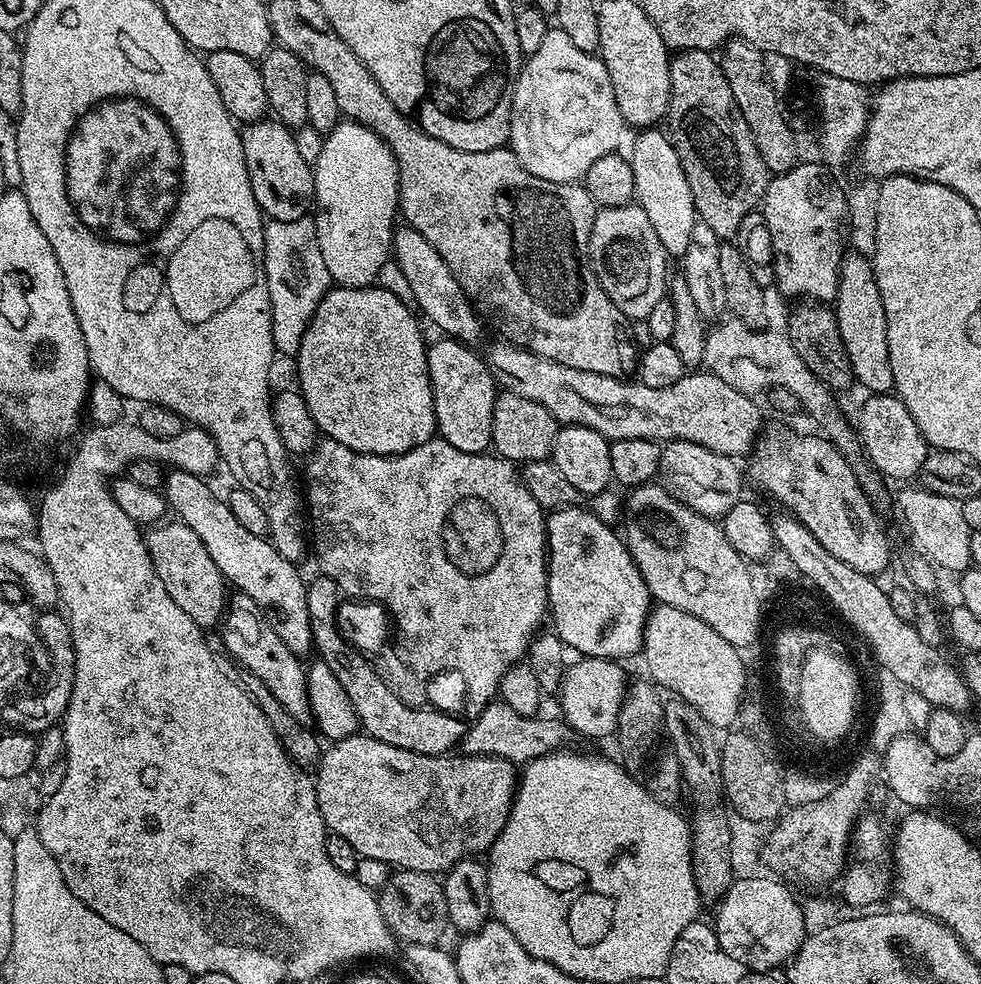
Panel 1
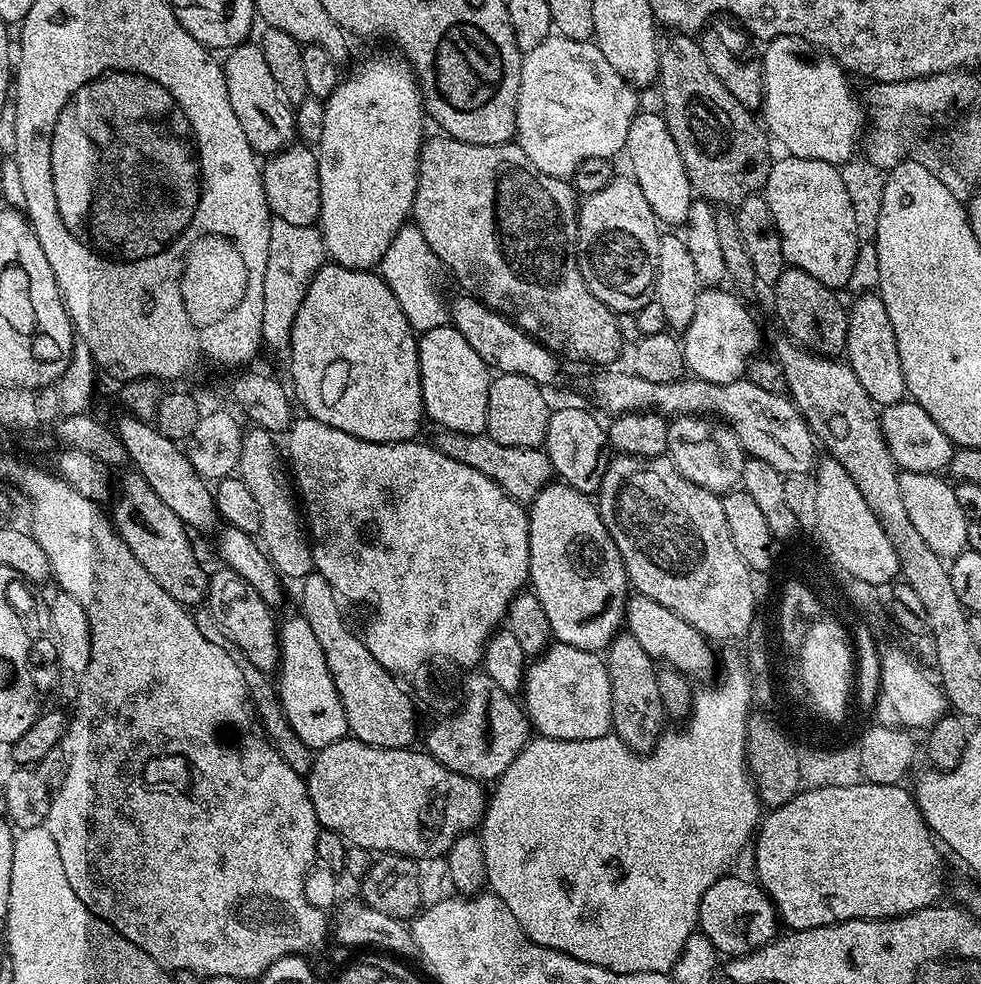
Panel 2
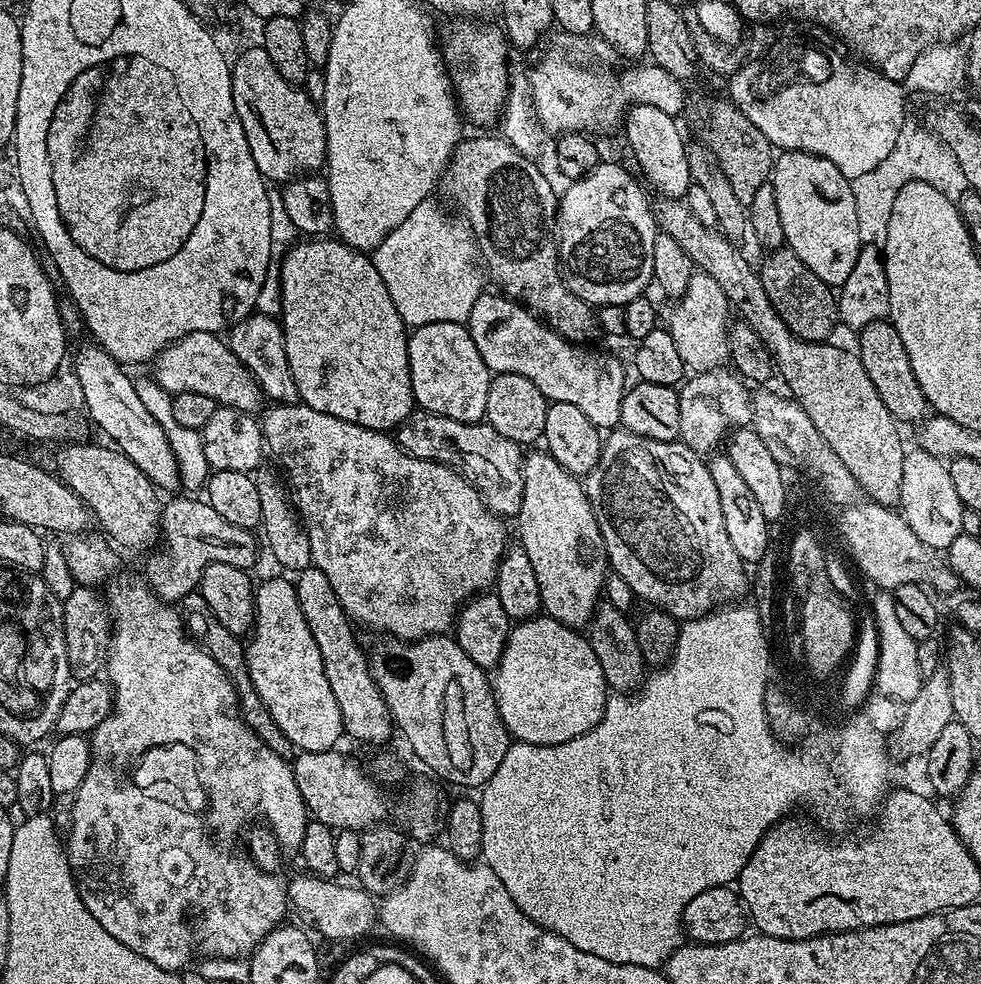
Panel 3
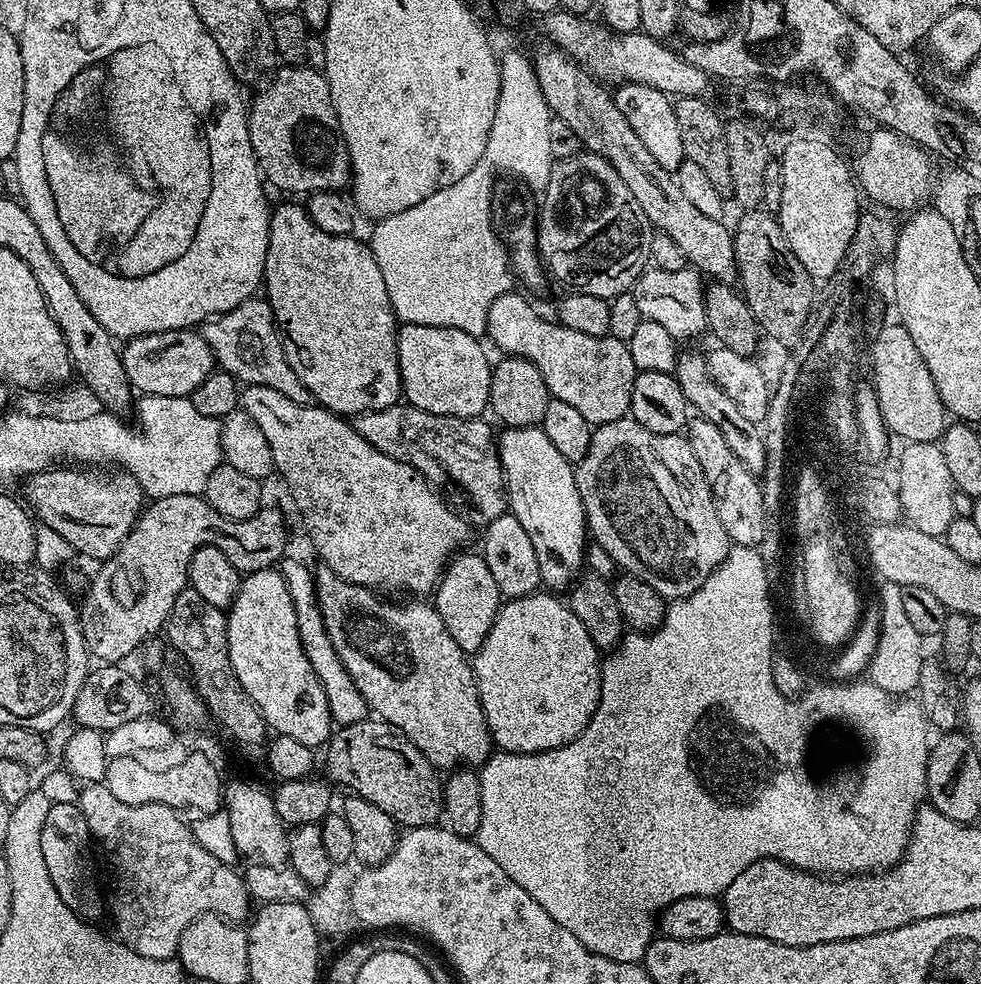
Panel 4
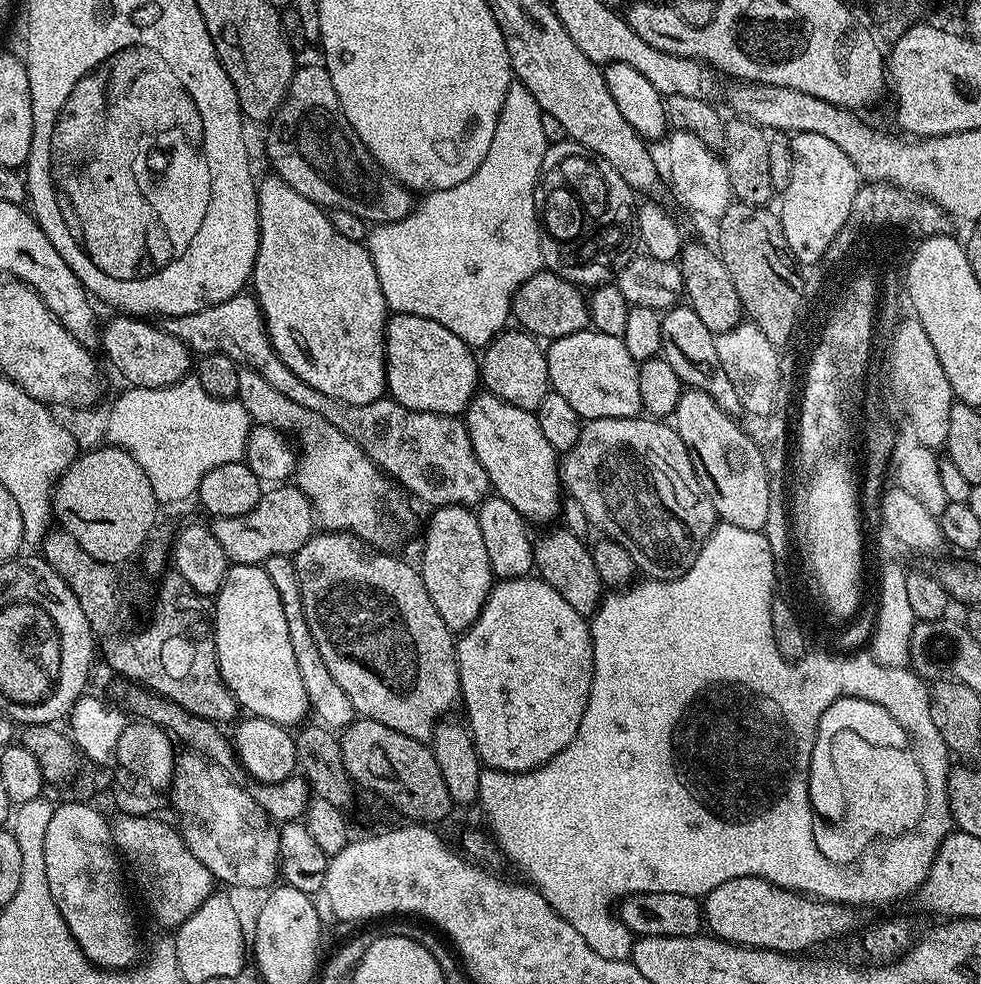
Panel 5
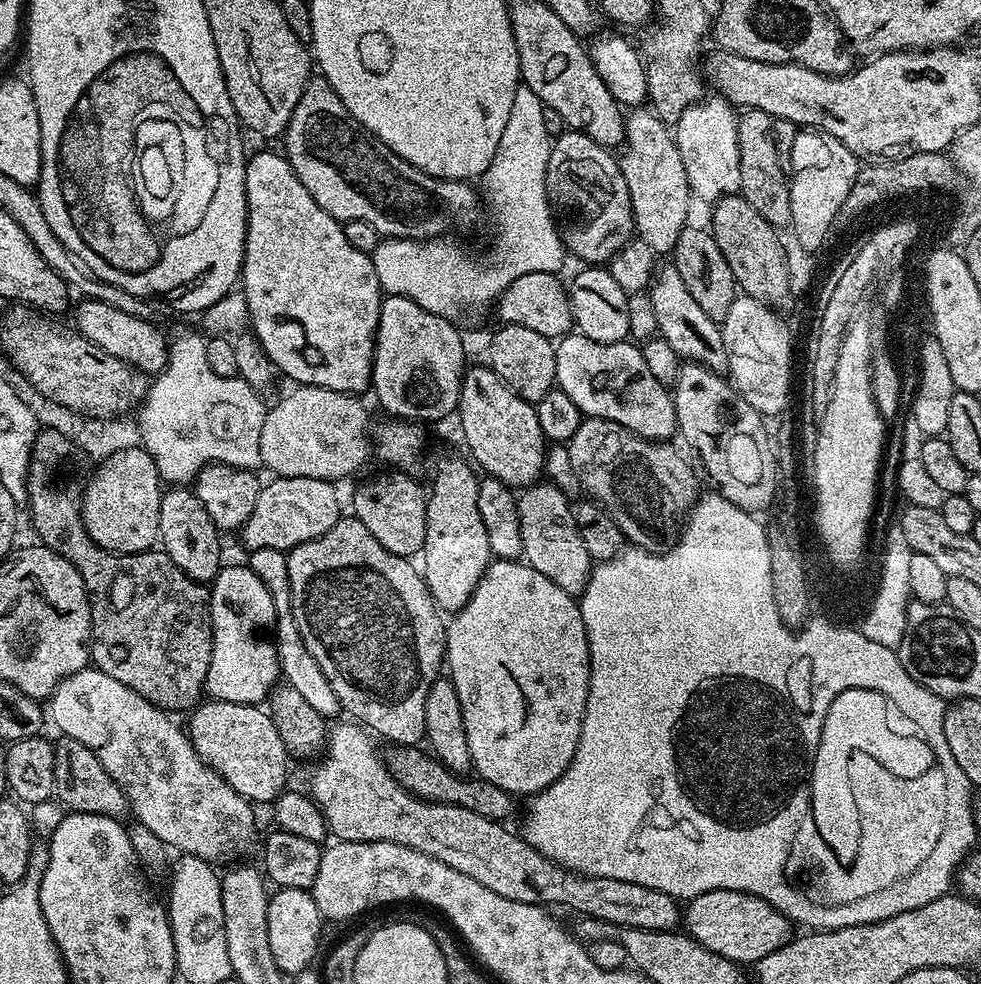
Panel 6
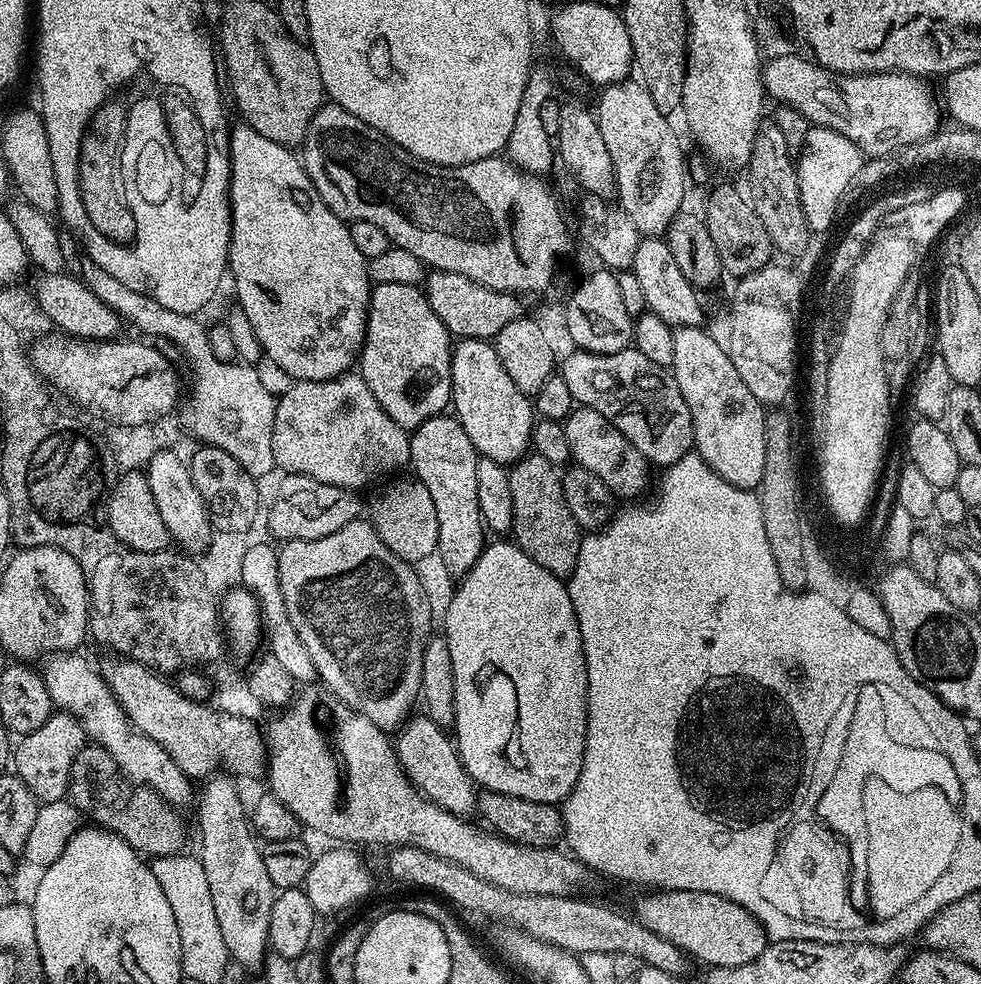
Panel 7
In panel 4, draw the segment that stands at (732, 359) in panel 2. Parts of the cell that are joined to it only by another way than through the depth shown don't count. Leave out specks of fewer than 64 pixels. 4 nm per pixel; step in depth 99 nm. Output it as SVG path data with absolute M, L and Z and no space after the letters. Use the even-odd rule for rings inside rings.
M655 266L645 267L630 291L634 302L638 302L638 310L645 320L658 322L677 341L684 342L691 336L696 336L705 331L704 322L704 289L705 281L701 273L691 266L682 270L662 270Z

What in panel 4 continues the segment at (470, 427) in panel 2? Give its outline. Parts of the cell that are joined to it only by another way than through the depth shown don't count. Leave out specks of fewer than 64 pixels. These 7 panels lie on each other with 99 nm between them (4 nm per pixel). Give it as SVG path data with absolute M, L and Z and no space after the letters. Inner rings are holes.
M401 323L396 334L400 390L411 407L435 416L470 420L488 408L493 365L481 341L462 330Z

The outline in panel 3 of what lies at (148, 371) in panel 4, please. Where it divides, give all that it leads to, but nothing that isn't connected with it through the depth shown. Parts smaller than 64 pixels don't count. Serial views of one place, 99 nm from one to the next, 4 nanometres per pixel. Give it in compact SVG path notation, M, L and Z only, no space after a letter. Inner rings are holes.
M191 332L167 344L156 359L151 361L151 379L155 380L165 392L193 392L206 394L206 398L214 398L217 406L259 413L265 407L266 397L260 384L252 377L250 370L238 362L236 355L228 348L227 343L215 332Z

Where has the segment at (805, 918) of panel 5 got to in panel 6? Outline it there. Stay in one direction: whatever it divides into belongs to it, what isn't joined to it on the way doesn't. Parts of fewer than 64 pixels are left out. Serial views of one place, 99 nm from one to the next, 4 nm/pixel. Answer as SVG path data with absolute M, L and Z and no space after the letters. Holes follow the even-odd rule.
M710 890L691 897L687 904L682 912L682 924L687 935L702 946L706 946L706 950L727 960L733 960L735 964L741 966L755 966L762 958L766 958L766 954L774 954L774 950L786 946L786 942L794 936L793 921L781 914L774 906L770 906L770 902L754 894L746 894L738 890Z

